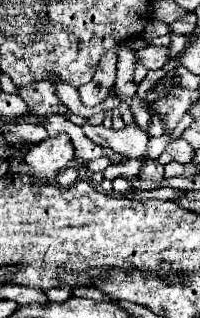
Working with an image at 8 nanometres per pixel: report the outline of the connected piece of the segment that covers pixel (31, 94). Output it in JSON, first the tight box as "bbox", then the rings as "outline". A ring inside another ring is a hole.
{"bbox":[19,82,67,116],"outline":[[[37,82],[27,90],[19,90],[19,96],[29,106],[31,114],[51,116],[51,114],[67,114],[67,106],[57,98],[55,86],[51,82]]]}

